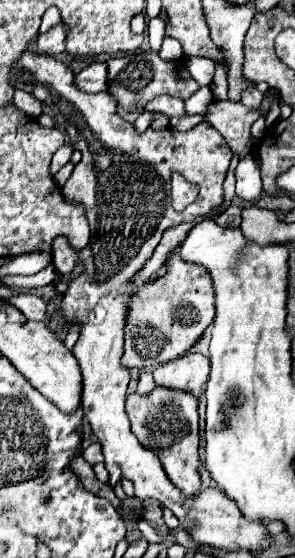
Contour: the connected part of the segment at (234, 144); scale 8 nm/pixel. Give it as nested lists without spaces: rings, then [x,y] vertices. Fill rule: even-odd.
[[[264,94],[260,108],[246,108],[240,102],[214,102],[204,116],[228,142],[230,150],[240,158],[252,152],[250,146],[250,126],[260,118],[266,116],[272,102],[268,94]]]

